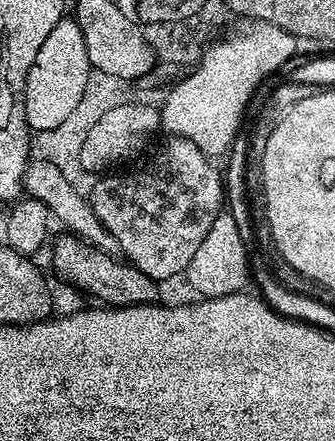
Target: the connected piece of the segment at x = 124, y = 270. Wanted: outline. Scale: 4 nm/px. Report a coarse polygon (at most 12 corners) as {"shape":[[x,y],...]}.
{"shape":[[63,231],[51,249],[61,280],[107,307],[160,300],[153,278]]}

